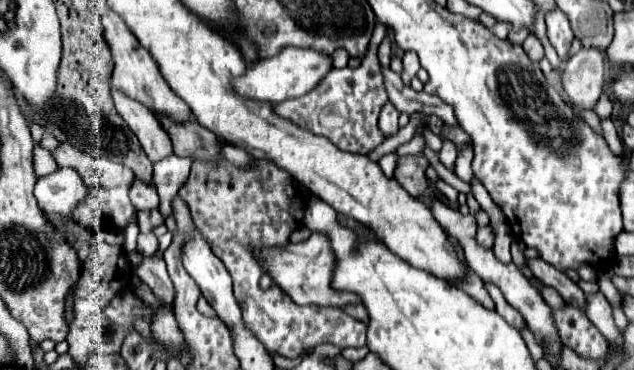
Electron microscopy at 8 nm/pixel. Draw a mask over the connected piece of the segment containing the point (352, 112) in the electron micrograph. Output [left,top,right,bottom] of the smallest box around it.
[275,22,387,156]

